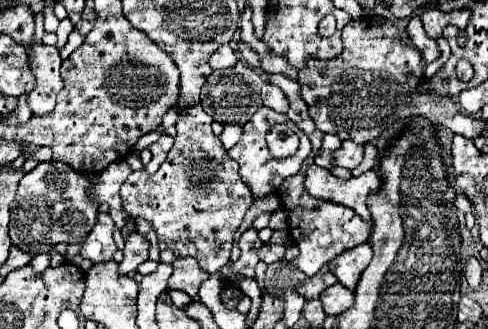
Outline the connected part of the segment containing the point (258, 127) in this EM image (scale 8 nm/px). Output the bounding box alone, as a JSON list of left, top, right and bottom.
[229,106,311,198]

